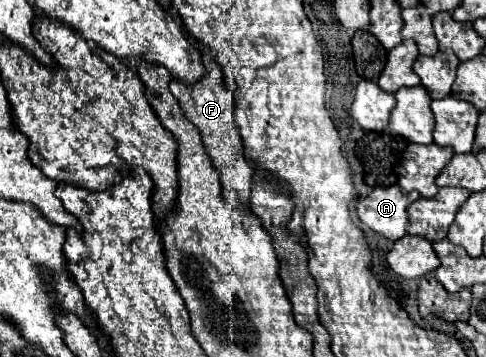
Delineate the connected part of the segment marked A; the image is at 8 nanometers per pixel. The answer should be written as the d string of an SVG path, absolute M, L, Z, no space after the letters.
M397 185L375 187L357 203L357 215L371 231L397 241L407 231L407 205L415 199L419 199L419 193L401 193Z

